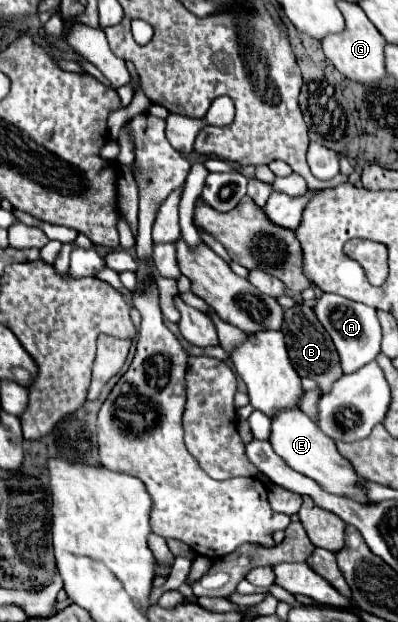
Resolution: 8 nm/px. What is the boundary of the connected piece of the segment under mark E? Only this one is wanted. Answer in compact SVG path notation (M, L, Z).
M283 408L283 410L275 410L275 414L271 416L271 434L269 434L269 442L275 450L275 454L279 454L295 472L313 478L319 486L323 486L323 490L331 492L331 494L339 494L339 496L351 496L357 502L365 502L365 492L363 488L357 486L357 482L361 480L353 470L351 464L337 452L335 442L331 442L331 438L327 438L319 426L301 410L297 408Z

